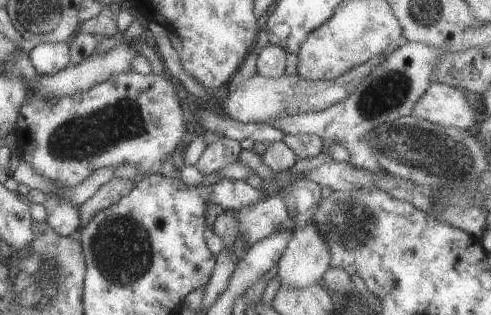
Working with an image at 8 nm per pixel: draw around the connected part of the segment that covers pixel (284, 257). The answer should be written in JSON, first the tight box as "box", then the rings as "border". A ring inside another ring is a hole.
{"box":[276,219,330,289],"border":[[[312,219],[300,229],[294,229],[292,235],[286,243],[285,250],[278,260],[276,267],[276,277],[280,281],[279,287],[290,287],[290,289],[304,289],[312,283],[321,282],[324,272],[330,267],[330,253],[326,247],[324,237],[316,231],[316,225]]]}

